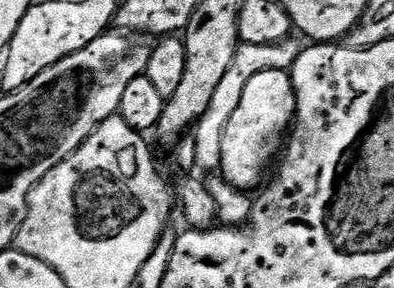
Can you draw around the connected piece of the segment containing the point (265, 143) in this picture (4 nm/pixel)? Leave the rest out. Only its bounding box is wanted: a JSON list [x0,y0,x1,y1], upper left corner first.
[220,70,295,192]

